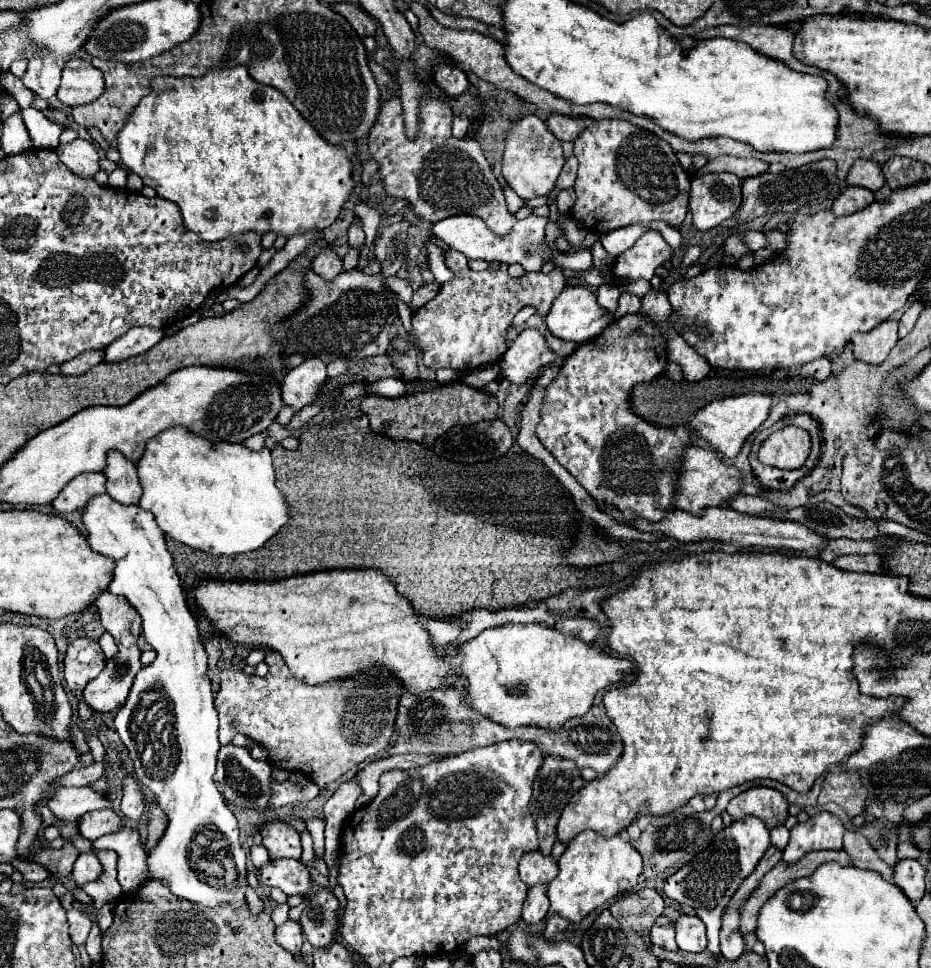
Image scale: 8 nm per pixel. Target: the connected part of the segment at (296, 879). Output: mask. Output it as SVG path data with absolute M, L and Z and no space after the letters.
M298 859L268 861L258 869L258 877L268 887L278 887L286 895L304 895L310 885L310 873Z

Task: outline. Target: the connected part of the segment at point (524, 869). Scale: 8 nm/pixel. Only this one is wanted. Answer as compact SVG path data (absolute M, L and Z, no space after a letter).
M540 849L522 855L520 879L524 883L528 883L528 887L532 887L536 883L548 885L550 879L554 879L554 875L558 875L558 863L550 855L542 855Z

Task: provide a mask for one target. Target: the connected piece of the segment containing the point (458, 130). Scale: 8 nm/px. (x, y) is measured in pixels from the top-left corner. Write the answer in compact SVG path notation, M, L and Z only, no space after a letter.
M456 113L456 115L454 115L454 125L452 125L452 133L454 133L456 137L464 139L464 137L466 137L466 131L468 131L468 125L470 125L468 117L466 117L464 113Z

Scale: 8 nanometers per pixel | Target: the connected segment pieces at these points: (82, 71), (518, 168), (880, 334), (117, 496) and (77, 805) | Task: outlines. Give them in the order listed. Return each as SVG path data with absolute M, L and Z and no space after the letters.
M72 59L64 71L58 87L58 99L66 107L86 105L96 101L104 93L104 77L92 63L82 59Z
M526 115L510 127L506 137L506 151L502 157L502 175L522 199L550 195L556 189L556 179L564 167L564 161L566 159L562 155L560 141L548 131L546 123L540 117Z
M884 321L874 331L854 335L854 357L864 363L884 363L898 341L898 321Z
M110 451L108 467L104 469L108 477L106 489L108 495L124 505L134 505L142 497L142 485L138 479L138 469L132 461L128 461L120 451Z
M58 787L48 801L48 807L66 819L78 819L94 809L112 809L112 801L92 791L90 787Z

